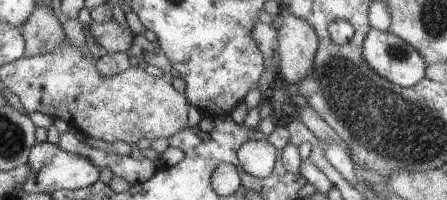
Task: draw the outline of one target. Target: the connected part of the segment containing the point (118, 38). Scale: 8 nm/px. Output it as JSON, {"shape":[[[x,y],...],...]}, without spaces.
{"shape":[[[112,20],[93,22],[86,26],[86,29],[106,53],[117,53],[119,51],[128,53],[134,35],[129,28],[123,28]]]}

